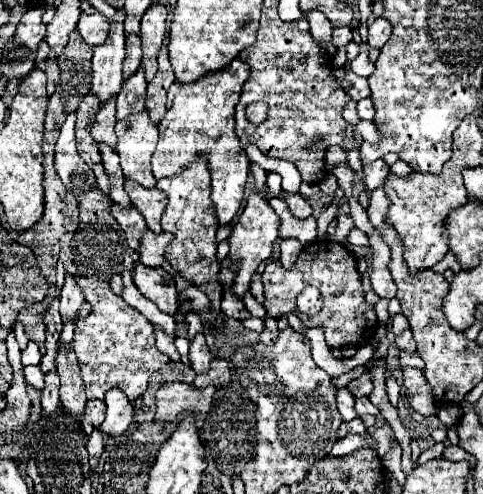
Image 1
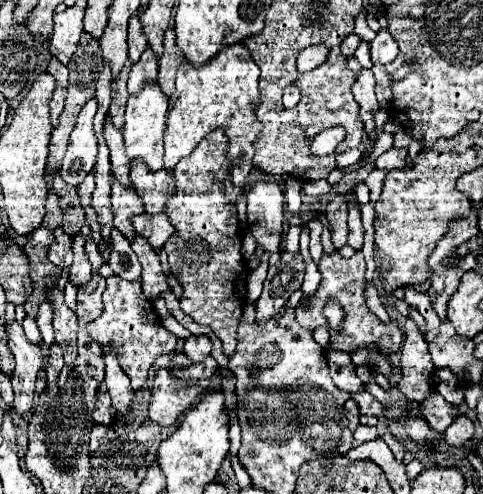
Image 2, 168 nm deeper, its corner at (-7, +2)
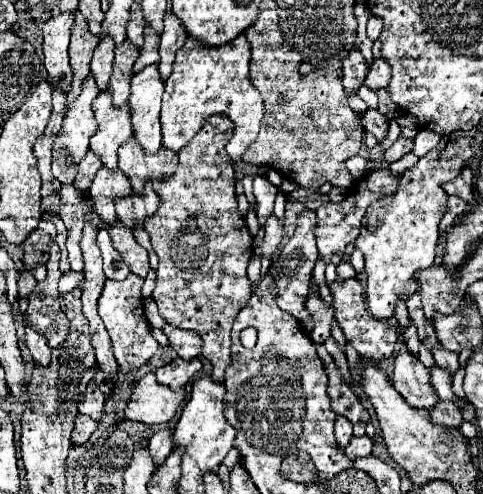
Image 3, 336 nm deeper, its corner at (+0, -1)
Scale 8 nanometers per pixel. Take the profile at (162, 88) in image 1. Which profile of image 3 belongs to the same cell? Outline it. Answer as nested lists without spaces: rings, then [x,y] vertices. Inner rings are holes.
[[[167,12],[165,14],[165,28],[163,28],[163,34],[161,34],[161,48],[159,48],[161,80],[165,80],[171,74],[173,62],[175,62],[175,52],[183,46],[185,38],[187,38],[187,30],[181,24],[181,20],[173,12]]]

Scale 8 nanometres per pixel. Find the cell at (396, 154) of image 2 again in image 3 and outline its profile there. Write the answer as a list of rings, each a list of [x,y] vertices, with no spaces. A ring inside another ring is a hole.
[[[399,136],[399,138],[393,142],[393,146],[385,150],[385,156],[383,156],[383,160],[385,160],[387,164],[391,164],[391,162],[395,162],[395,160],[403,158],[405,154],[409,154],[411,150],[413,150],[413,140]]]

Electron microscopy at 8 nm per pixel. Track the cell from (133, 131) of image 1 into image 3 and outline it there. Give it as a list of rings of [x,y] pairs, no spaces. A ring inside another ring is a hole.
[[[151,64],[137,72],[131,80],[131,122],[135,130],[137,142],[145,148],[145,152],[157,152],[161,148],[161,94],[165,84],[159,76],[159,66]]]

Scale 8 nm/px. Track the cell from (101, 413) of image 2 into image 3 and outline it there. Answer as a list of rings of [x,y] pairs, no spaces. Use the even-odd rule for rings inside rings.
[[[91,380],[87,386],[87,392],[83,394],[83,398],[79,402],[79,412],[93,418],[93,420],[99,420],[104,404],[105,394],[97,388],[95,381]]]

